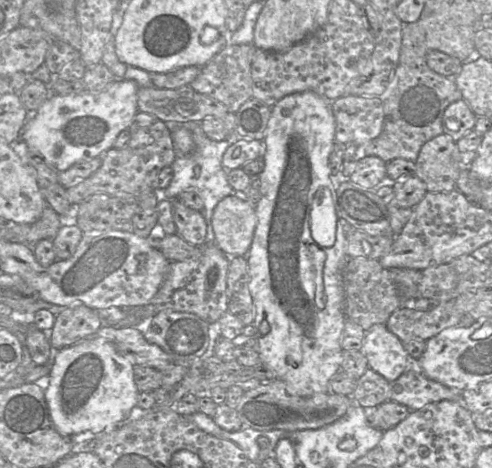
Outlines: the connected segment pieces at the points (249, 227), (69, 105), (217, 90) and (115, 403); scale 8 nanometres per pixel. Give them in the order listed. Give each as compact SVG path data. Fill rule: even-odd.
M235 195L223 198L213 211L215 244L227 257L246 257L256 225L255 208Z
M116 79L100 92L50 97L37 110L36 116L22 129L22 139L29 151L40 152L56 171L65 171L77 162L102 155L113 147L123 130L129 129L138 112L135 81Z
M253 43L246 45L227 44L202 67L201 72L189 86L194 91L219 101L231 112L236 113L246 101L252 98L251 65L256 50Z
M97 335L55 351L49 375L43 382L45 400L55 429L63 436L73 437L85 431L102 434L121 425L137 407L139 391L135 385L133 367L110 341Z

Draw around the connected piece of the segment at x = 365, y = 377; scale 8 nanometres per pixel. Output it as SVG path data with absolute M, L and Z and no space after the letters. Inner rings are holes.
M368 368L365 373L356 380L352 398L354 403L363 408L377 407L390 400L390 393L390 382L377 372Z

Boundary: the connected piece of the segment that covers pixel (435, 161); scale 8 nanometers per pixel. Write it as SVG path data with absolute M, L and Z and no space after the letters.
M440 134L421 147L415 176L423 181L428 192L451 192L456 189L462 168L456 142Z

